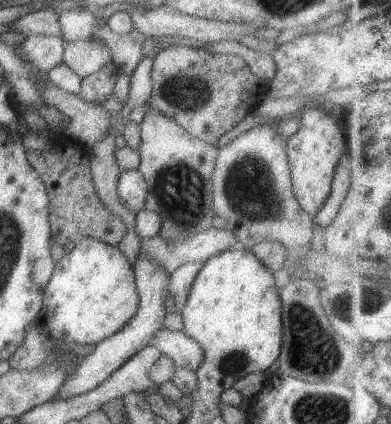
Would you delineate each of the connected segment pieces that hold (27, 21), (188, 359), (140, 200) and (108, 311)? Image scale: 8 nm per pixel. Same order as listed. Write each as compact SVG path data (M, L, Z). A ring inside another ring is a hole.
M50 9L29 12L22 17L15 18L13 22L5 25L9 32L22 34L24 38L31 35L61 37L58 16Z
M162 326L155 332L150 344L161 354L169 356L179 368L197 370L203 360L199 344L182 331L172 331Z
M138 169L121 171L116 181L114 194L119 196L125 208L129 208L131 212L139 212L143 209L146 198L146 184L143 175Z
M83 239L65 249L43 289L41 310L35 316L39 332L58 344L97 344L121 328L135 316L139 298L134 272L117 246L97 239Z

